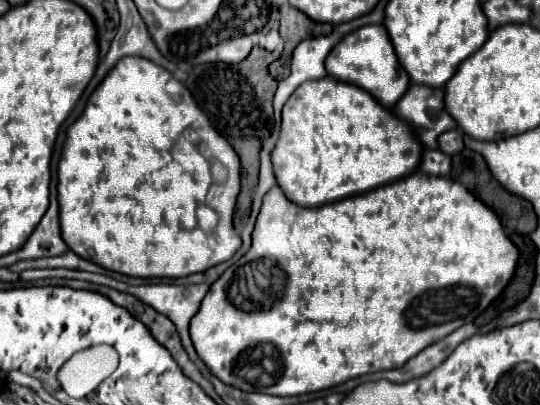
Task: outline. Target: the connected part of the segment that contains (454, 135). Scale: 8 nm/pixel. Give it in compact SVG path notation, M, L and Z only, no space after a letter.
M460 129L444 131L444 135L440 135L440 139L438 139L438 147L440 147L440 151L444 151L446 155L454 155L454 153L462 151L462 149L464 149L462 131L460 131Z

